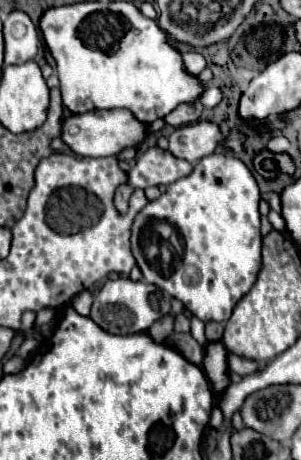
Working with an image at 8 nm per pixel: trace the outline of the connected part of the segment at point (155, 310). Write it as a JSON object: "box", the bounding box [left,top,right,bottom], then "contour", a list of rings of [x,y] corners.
{"box":[89,278,171,334],"contour":[[[117,278],[117,280],[107,280],[101,292],[95,296],[89,318],[111,334],[135,334],[149,330],[149,326],[167,312],[171,312],[171,298],[165,290],[149,282]]]}

